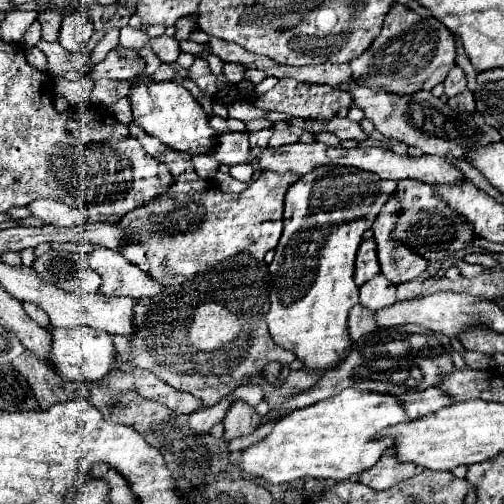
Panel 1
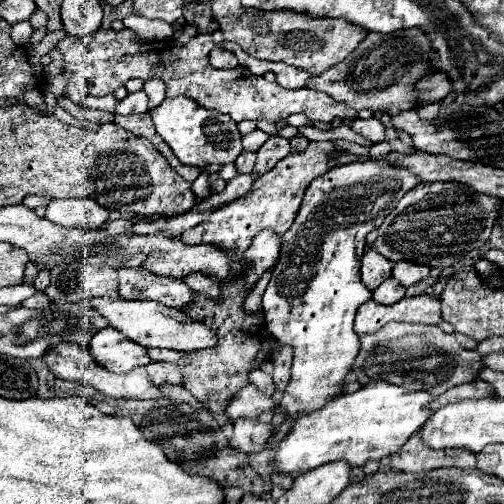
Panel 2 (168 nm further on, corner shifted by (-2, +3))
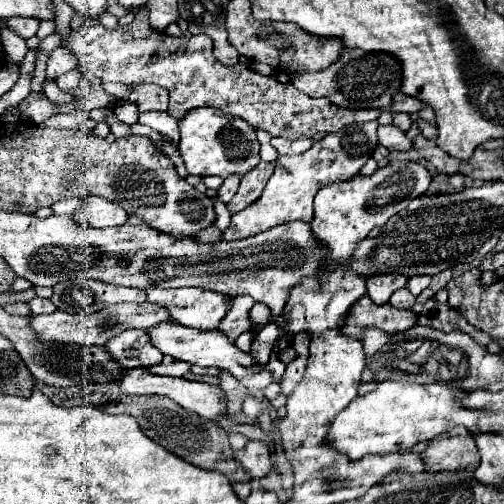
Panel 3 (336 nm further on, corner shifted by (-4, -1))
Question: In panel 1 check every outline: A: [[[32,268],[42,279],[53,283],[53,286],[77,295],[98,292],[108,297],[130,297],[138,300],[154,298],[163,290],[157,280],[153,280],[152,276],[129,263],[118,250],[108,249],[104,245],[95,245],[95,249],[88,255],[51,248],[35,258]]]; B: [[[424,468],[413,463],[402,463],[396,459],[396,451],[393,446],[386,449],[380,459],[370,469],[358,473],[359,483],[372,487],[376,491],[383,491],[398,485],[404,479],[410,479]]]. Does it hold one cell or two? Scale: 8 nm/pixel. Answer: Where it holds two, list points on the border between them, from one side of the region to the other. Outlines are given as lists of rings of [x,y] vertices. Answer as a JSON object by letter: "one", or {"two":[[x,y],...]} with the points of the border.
{"A":{"two":[[87,255],[89,266],[100,279],[98,291]]},"B":"one"}

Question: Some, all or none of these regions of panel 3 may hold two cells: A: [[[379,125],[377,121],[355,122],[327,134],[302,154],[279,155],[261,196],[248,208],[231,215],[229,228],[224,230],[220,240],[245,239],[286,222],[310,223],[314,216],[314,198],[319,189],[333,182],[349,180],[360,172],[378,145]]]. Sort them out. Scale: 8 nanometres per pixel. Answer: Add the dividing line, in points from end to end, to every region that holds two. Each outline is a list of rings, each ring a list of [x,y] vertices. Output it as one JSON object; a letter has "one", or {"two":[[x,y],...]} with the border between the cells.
{"A":"one"}

